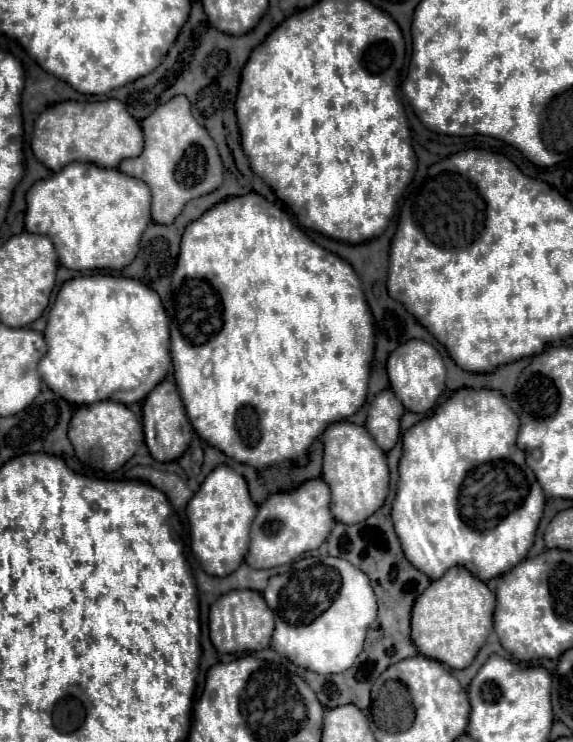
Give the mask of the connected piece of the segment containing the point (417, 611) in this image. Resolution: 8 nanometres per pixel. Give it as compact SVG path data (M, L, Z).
M453 567L445 577L433 581L417 599L411 617L413 643L421 655L441 661L451 669L465 669L485 645L493 627L495 595L489 587L473 577L465 567Z

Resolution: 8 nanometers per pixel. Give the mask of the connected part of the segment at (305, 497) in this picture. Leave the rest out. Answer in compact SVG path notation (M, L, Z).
M323 479L303 483L293 493L275 493L261 507L251 525L251 545L247 565L253 569L273 569L291 563L299 555L317 549L333 529L333 515L329 511L331 495Z

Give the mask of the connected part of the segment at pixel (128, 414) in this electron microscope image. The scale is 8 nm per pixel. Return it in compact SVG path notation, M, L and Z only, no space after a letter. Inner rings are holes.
M99 401L93 405L83 405L75 411L69 425L69 439L73 443L75 455L85 463L101 471L117 471L123 467L143 443L143 425L123 403Z

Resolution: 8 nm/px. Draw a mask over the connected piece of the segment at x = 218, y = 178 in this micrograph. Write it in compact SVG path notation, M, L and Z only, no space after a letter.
M183 95L159 105L145 121L141 121L141 127L145 133L145 149L141 157L125 159L119 171L149 185L153 195L153 221L171 225L187 201L207 195L223 183L223 163L213 139L209 137L207 129L201 127L191 115L189 99Z

